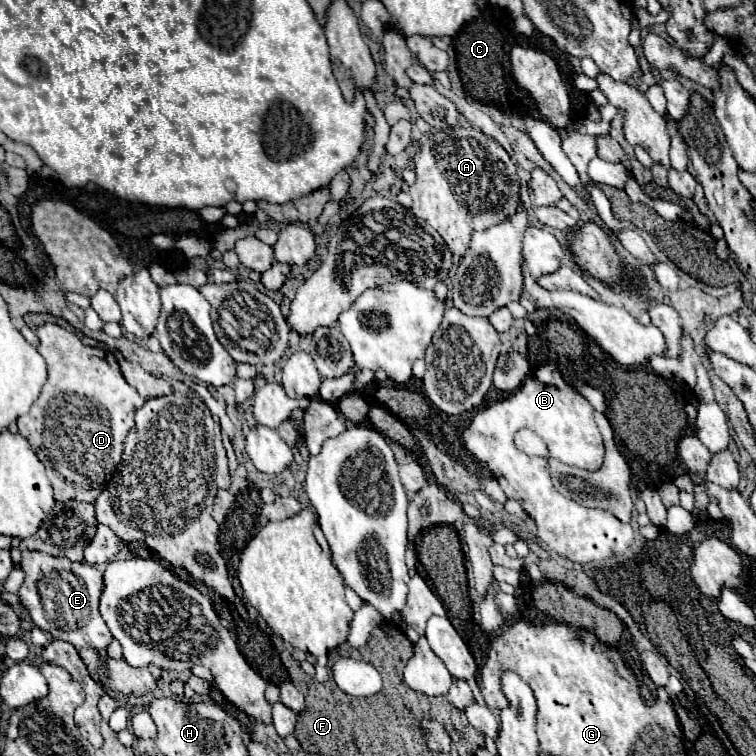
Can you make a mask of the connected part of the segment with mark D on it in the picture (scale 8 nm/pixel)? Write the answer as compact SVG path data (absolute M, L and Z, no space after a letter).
M42 324L36 328L36 334L40 338L38 352L48 364L48 380L28 416L18 418L18 430L46 466L46 474L58 502L94 502L120 462L124 438L134 426L134 412L144 404L144 400L132 386L128 386L112 352L84 346L74 332L68 332L58 324Z

